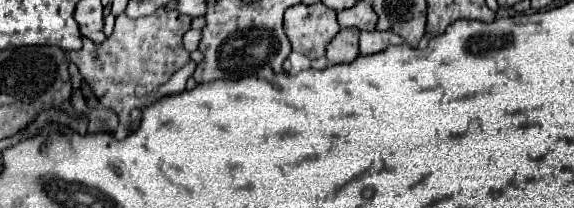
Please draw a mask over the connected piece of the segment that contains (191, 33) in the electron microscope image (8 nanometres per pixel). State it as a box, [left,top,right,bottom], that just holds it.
[183,29,201,52]

